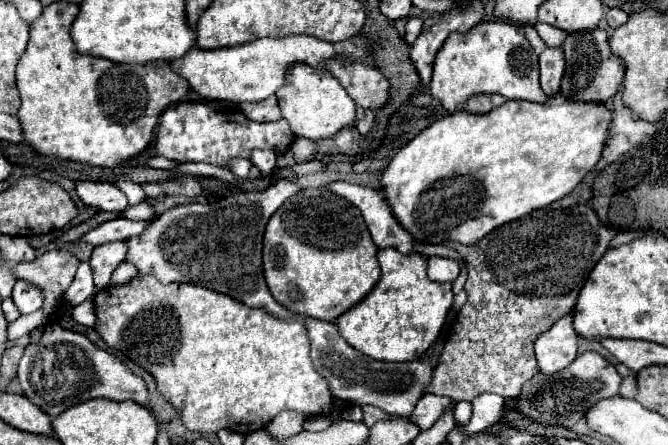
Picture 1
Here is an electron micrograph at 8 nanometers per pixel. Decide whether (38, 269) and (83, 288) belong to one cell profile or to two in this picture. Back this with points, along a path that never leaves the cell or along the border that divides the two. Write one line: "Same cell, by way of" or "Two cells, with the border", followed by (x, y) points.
Two cells, with the border (64, 302), (63, 296), (65, 295), (65, 290), (67, 290), (67, 288), (69, 288), (69, 286), (71, 285), (71, 282), (73, 282), (80, 262)

